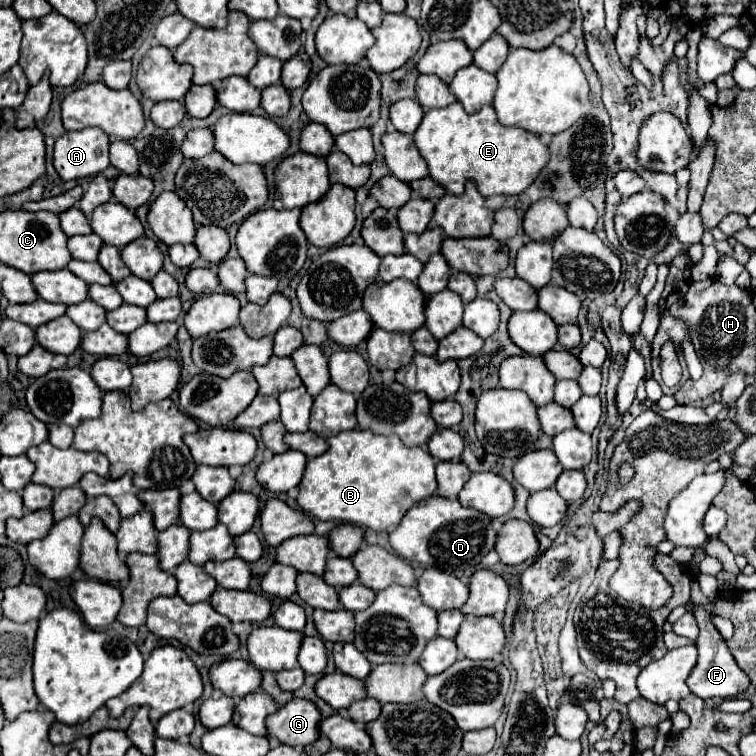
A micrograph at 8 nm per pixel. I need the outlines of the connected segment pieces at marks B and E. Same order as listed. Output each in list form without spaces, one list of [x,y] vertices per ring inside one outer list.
[[[353,429],[329,437],[327,443],[329,449],[323,455],[309,459],[297,495],[299,507],[321,521],[343,521],[373,529],[377,533],[389,531],[399,525],[399,521],[403,519],[403,515],[411,505],[429,495],[435,495],[437,491],[433,457],[423,447],[405,447],[397,435],[385,437],[385,435],[375,435],[371,431]]]
[[[459,101],[441,109],[431,109],[423,115],[421,125],[413,133],[413,141],[427,163],[429,177],[453,195],[461,195],[469,179],[477,183],[485,197],[519,195],[549,161],[549,149],[537,135],[519,127],[503,127],[491,105],[481,107],[473,115],[465,113]]]

